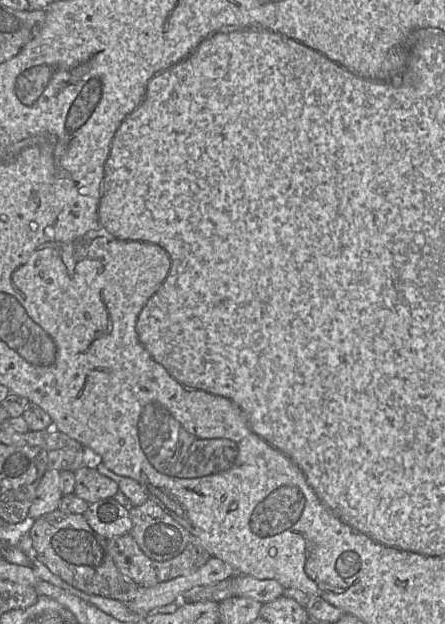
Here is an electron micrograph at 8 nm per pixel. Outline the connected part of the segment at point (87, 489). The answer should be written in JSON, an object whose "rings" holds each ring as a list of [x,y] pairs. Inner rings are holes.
{"rings":[[[82,466],[74,472],[74,476],[74,494],[87,504],[106,498],[113,498],[119,491],[118,484],[100,474],[96,468]]]}

